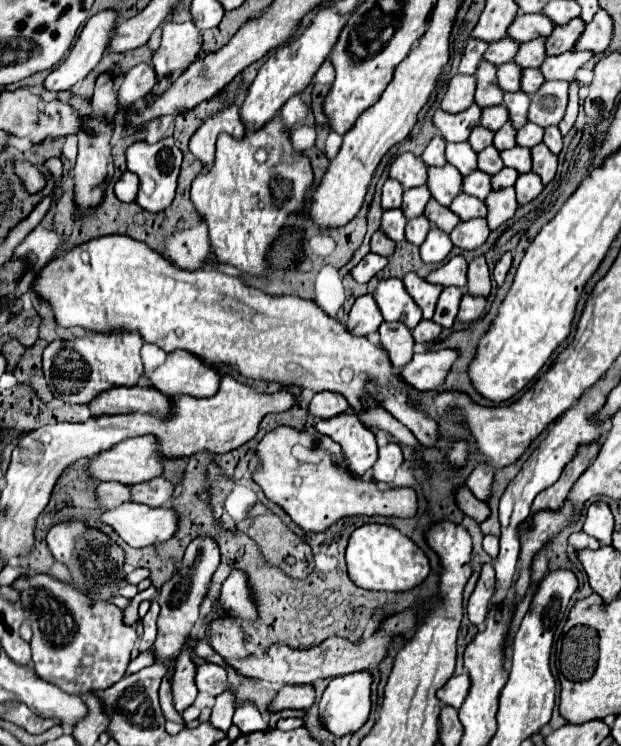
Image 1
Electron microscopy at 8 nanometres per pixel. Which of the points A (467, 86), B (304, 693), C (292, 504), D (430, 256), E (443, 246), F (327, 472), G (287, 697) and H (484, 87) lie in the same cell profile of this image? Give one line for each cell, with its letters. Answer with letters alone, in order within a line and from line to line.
A
B G
C F
D E
H

